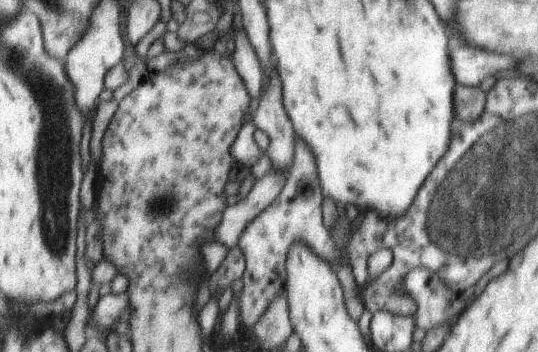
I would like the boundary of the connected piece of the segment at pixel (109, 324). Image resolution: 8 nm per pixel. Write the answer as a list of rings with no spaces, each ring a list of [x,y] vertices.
[[[128,289],[119,294],[111,292],[107,296],[100,296],[93,308],[93,316],[89,316],[88,327],[96,329],[96,335],[105,334],[113,329],[119,314],[127,306],[131,306],[131,294]]]

